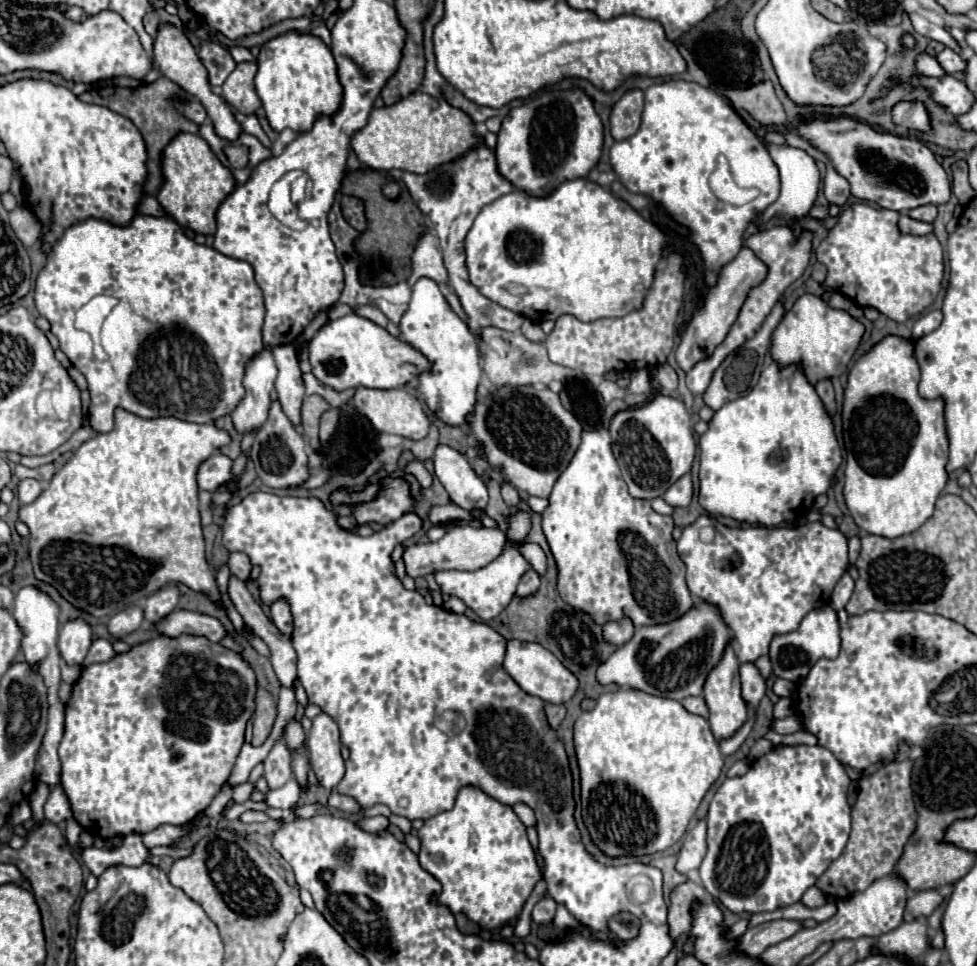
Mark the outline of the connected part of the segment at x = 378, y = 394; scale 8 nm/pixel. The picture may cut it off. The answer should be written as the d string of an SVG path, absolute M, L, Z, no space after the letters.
M358 388L356 394L354 394L354 404L358 406L358 410L362 410L362 414L366 414L366 418L370 418L372 426L380 432L398 434L398 436L410 438L410 440L422 440L428 434L430 422L424 414L424 408L422 408L420 400L412 398L412 394L408 394L402 388L396 388L396 390Z

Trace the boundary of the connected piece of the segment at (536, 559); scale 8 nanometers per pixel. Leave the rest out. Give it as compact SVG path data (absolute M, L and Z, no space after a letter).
M522 542L522 544L514 544L514 546L524 556L524 560L530 564L530 568L538 572L538 576L546 574L546 554L538 544Z

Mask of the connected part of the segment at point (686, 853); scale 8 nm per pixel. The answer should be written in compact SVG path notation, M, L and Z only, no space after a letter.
M700 818L692 830L686 832L682 850L678 854L676 870L688 874L690 870L700 868L702 858L706 854L706 818Z

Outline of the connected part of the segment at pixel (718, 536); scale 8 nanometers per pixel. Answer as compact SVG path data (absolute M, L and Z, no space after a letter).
M700 516L694 524L690 526L684 526L682 530L682 536L678 540L678 556L682 558L682 562L686 564L686 584L688 584L688 590L692 594L694 600L706 600L706 602L714 602L720 610L722 610L722 616L724 616L724 622L730 626L730 630L734 632L734 654L738 658L740 664L746 664L746 662L754 662L756 658L768 654L768 646L770 646L770 640L778 634L786 634L786 632L792 632L800 626L802 618L818 608L818 606L826 606L830 602L830 594L836 586L836 582L840 580L840 576L846 572L848 568L848 544L846 544L846 536L838 530L838 528L826 528L822 522L810 522L810 524L804 524L804 526L796 526L796 528L764 528L764 526L750 526L750 528L728 528L724 526L722 522L718 522L716 518L712 516Z

